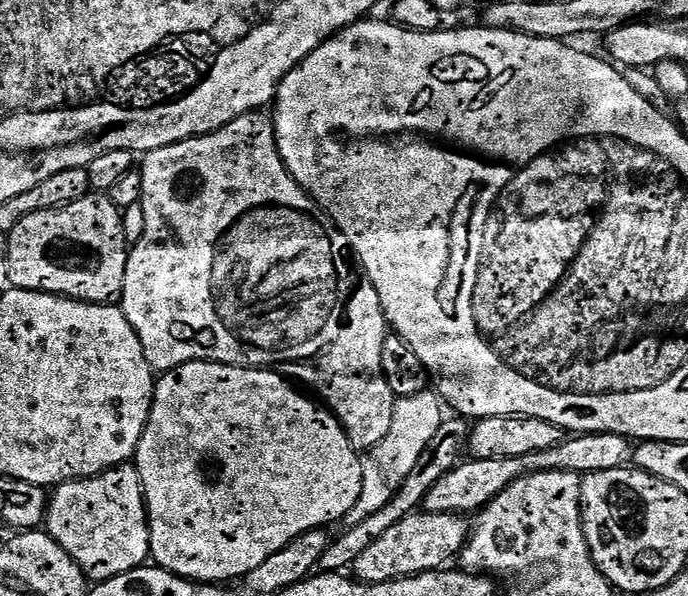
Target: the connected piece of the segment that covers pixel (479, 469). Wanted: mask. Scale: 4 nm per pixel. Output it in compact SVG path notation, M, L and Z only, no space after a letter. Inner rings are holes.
M590 432L576 434L571 438L564 438L555 448L544 449L541 452L530 453L528 456L490 457L489 460L468 458L465 464L457 463L448 469L444 476L438 478L429 486L422 503L425 512L455 512L469 514L479 510L497 496L512 480L524 476L527 472L549 472L562 470L587 474L589 472L623 468L628 460L629 437L619 436L613 432Z

